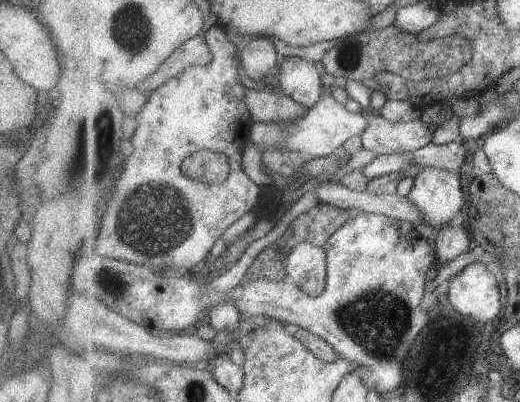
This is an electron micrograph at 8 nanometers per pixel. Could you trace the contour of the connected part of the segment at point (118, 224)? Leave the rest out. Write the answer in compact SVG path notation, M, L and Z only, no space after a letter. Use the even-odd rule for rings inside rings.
M218 23L210 24L203 34L213 51L211 62L186 69L150 94L150 101L137 117L138 131L128 142L130 159L126 161L126 169L108 201L104 221L101 221L100 237L96 241L88 239L84 242L81 253L126 260L143 266L166 266L180 273L190 272L209 257L210 251L228 227L240 221L246 213L255 211L262 203L265 196L262 187L258 188L259 185L250 179L242 165L242 153L251 139L254 115L249 105L250 89L240 80L242 66L238 66L237 62L241 59L240 48ZM200 149L226 154L230 166L226 181L211 184L182 173L184 159Z

